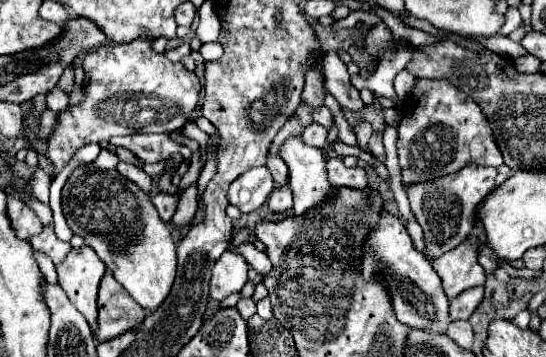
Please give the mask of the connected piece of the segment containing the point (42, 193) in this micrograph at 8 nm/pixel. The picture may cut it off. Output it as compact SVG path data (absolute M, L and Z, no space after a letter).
M39 168L29 182L33 195L47 205L50 202L51 181L49 175Z

